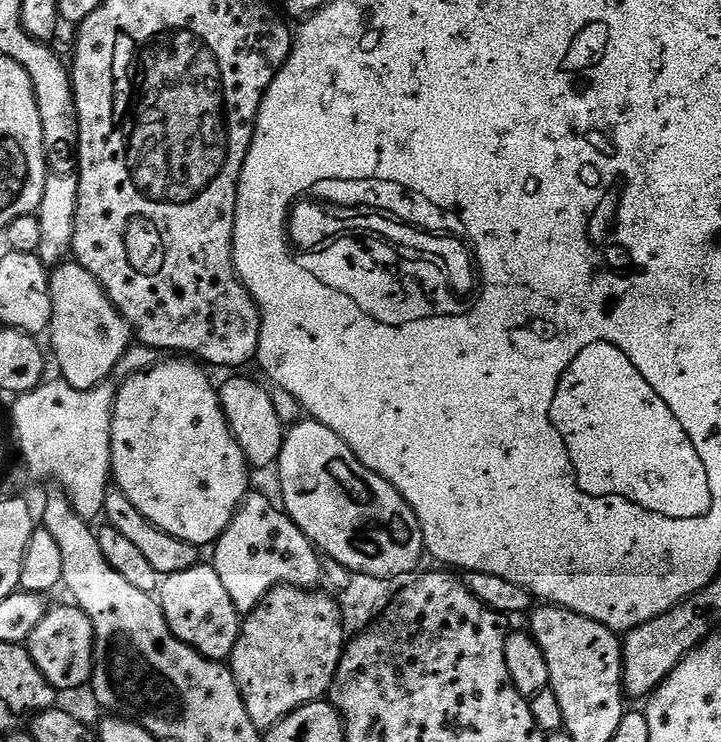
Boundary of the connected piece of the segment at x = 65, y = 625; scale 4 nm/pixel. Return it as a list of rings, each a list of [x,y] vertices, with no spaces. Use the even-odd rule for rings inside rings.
[[[75,603],[49,607],[48,613],[34,626],[26,641],[34,666],[61,693],[72,692],[89,683],[92,678],[92,664],[96,661],[96,639],[90,618]]]

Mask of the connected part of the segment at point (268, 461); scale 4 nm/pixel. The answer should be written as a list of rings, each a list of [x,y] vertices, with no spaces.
[[[232,374],[228,381],[219,385],[220,405],[222,414],[242,450],[242,454],[248,459],[249,469],[272,468],[280,463],[282,446],[286,435],[286,426],[282,418],[278,418],[278,410],[274,410],[271,391],[264,389],[256,380],[251,380],[244,374]]]

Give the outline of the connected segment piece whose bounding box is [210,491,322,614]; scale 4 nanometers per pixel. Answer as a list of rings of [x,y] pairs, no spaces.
[[[255,492],[245,496],[230,526],[226,526],[216,541],[216,553],[210,557],[218,578],[222,578],[222,586],[226,586],[230,594],[230,602],[234,602],[242,614],[253,612],[270,590],[281,588],[284,584],[312,590],[322,580],[321,553],[316,545],[308,541],[306,534],[302,534],[283,507],[276,505],[275,508],[270,497]]]

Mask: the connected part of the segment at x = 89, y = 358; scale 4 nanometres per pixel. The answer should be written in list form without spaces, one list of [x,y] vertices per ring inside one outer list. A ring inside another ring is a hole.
[[[65,262],[51,269],[50,302],[52,303],[52,352],[56,355],[59,375],[74,390],[99,388],[116,372],[118,362],[133,343],[131,328],[109,302],[105,290],[80,264]]]

